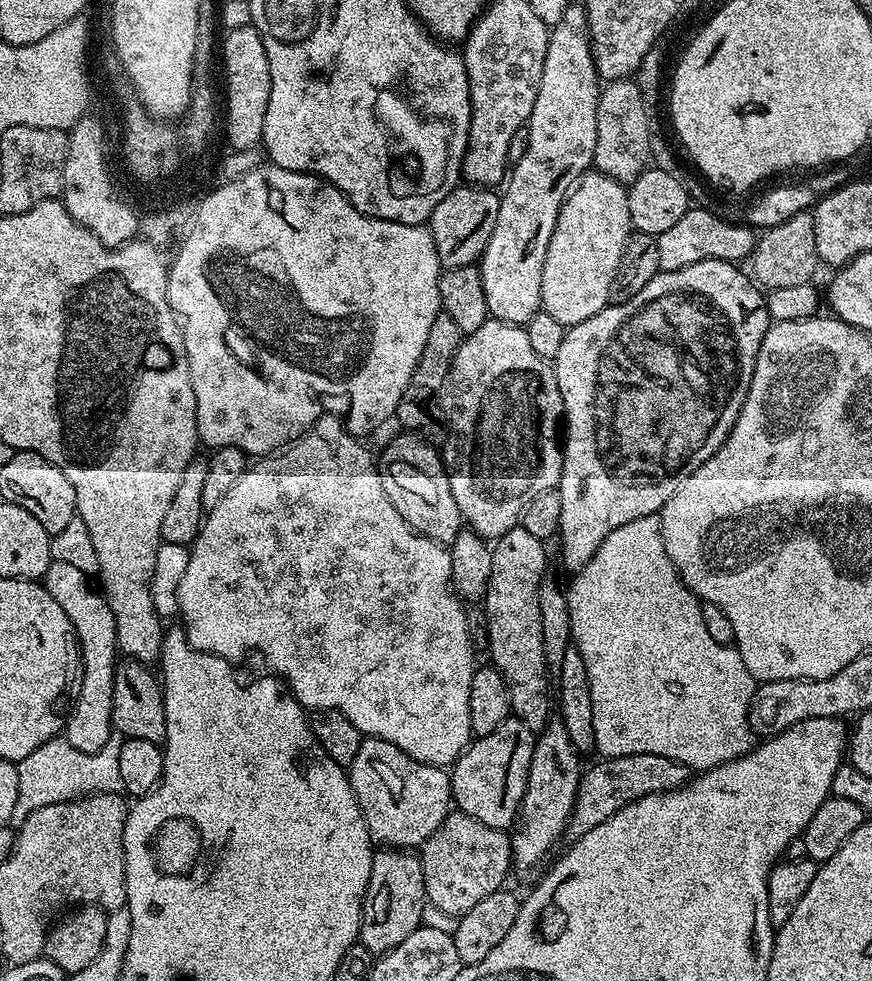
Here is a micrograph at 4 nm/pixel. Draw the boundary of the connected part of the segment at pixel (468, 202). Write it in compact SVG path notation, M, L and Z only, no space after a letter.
M457 186L448 191L438 206L434 206L426 227L432 232L434 246L444 268L475 265L486 250L490 234L494 234L500 209L500 196L492 192L495 191L488 186Z

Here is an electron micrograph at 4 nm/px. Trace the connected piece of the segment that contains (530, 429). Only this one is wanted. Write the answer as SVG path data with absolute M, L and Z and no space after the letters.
M489 318L478 326L478 330L467 333L461 339L458 350L452 359L452 375L450 377L450 392L452 388L452 421L448 424L448 441L442 447L442 459L444 468L450 478L450 490L454 493L454 502L458 502L463 523L471 531L483 536L489 542L499 540L502 534L506 534L511 528L517 527L520 516L530 506L530 501L538 498L538 494L553 491L560 483L562 466L564 465L564 450L562 447L562 421L564 418L564 403L562 402L562 390L558 390L558 378L555 367L549 361L543 360L530 346L527 327L493 320Z

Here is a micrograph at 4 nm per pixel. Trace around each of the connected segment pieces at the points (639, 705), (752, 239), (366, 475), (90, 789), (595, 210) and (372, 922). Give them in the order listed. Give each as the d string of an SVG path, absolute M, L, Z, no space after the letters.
M659 515L634 518L634 522L626 522L626 526L618 526L618 530L614 530L604 539L594 556L586 562L584 568L571 577L571 580L572 585L567 585L566 591L570 606L572 642L582 654L582 662L586 662L590 702L594 706L596 752L601 757L658 754L662 758L682 762L690 770L703 770L736 760L752 751L754 733L748 721L748 711L752 696L756 693L758 681L752 677L750 670L746 670L746 662L742 662L740 652L735 646L719 644L714 642L714 638L710 638L710 630L706 630L706 622L702 618L701 601L684 585L684 579L676 573L676 568L666 554Z
M689 207L688 212L678 218L676 225L670 226L670 230L656 237L660 271L682 270L682 266L703 260L747 261L752 255L752 249L756 247L758 236L751 227L741 224L727 224L722 217L715 216L704 208Z
M325 414L319 416L303 436L299 436L291 444L263 458L257 459L255 463L249 466L242 474L242 478L238 478L238 482L234 482L234 486L230 486L230 491L222 497L222 502L218 502L218 506L207 509L204 523L200 525L200 532L190 545L188 561L186 562L186 574L182 577L182 586L178 586L178 602L180 603L178 616L179 619L184 619L182 621L182 627L188 635L190 646L194 650L205 652L206 654L214 654L218 658L233 662L244 662L240 660L246 659L247 656L261 656L264 659L265 666L268 667L265 669L271 675L279 676L281 680L285 681L288 685L289 692L292 693L292 697L306 710L323 710L329 708L335 712L346 714L346 718L350 718L350 722L354 722L354 726L358 726L358 730L365 737L385 740L394 746L398 746L406 754L410 754L410 758L414 758L418 762L433 764L435 768L447 769L456 763L456 759L464 753L464 749L474 739L474 733L470 726L470 682L472 681L473 674L477 670L477 665L475 663L472 664L472 640L468 637L468 616L464 613L465 605L450 587L452 583L452 575L450 574L450 558L452 557L452 553L445 545L434 542L430 538L426 538L422 534L415 532L404 521L402 514L398 514L398 510L394 510L394 502L390 502L390 497L386 495L386 489L382 486L382 478L380 477L380 469L377 461L360 444L363 443L345 428L344 421L341 417Z
M66 738L46 742L34 754L26 754L16 764L18 770L18 806L14 806L12 824L19 826L34 810L67 800L79 800L82 796L93 796L95 792L123 793L122 773L118 766L118 744L115 739L106 742L102 750L86 754L74 750Z
M585 172L564 199L554 234L550 234L546 266L542 270L543 312L570 329L607 308L610 286L633 232L627 187L601 172Z
M384 848L377 851L372 858L370 882L366 886L364 905L360 915L359 943L364 944L366 950L370 950L374 954L383 954L394 950L394 946L398 946L398 942L410 938L410 934L414 934L414 930L421 927L423 920L420 919L424 916L424 908L426 909L426 899L421 857L415 851L399 848Z

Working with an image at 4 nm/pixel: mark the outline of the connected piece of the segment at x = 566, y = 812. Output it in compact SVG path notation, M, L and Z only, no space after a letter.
M559 718L549 719L543 732L536 736L534 754L530 758L530 770L524 797L514 821L511 867L517 872L528 872L548 856L548 851L565 835L582 775L581 753L576 751L566 726Z

